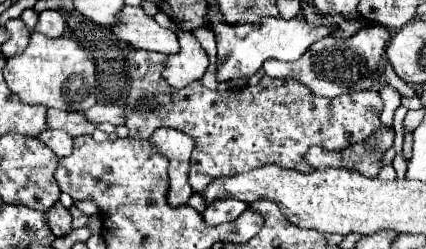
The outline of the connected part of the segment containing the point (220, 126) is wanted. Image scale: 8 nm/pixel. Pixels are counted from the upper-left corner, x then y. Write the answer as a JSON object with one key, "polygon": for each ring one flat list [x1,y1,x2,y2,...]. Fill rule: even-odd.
{"polygon":[[130,46,130,52,128,52,128,68,130,68,130,92,128,92,128,98,126,98,126,104,124,104,124,114,126,114,126,126,130,130,130,138,144,138,148,140,158,128,166,126,166,128,174,128,174,130,180,130,180,132,186,132,188,136,192,136,194,140,194,150,192,150,192,162,190,162,190,186,194,192,202,192,204,186,208,186,214,178,218,176,232,176,232,174,238,174,238,172,248,172,252,168,258,168,258,166,264,166,268,162,276,162,280,164,282,168,290,168,290,170,298,170,298,172,310,172,312,168,310,166,304,166,304,154,310,146,322,146,322,148,328,148,328,150,346,150,348,146,352,144,358,144,358,142,364,142,376,128,380,128,380,112,384,108,382,104,382,98,378,94,378,84,372,84,372,88,368,90,358,90,358,92,350,92,350,94,342,94,342,96,336,96,336,98,320,98,316,94,312,94,312,90,308,90,308,86,296,82,296,80,274,80,270,76,264,76,256,86,244,86,244,88,228,88,228,90,208,90,202,86,200,80,194,80,190,82,188,86,184,88,172,88,164,76,162,76,162,70,166,68,166,60,168,60,168,54,160,54,160,52,148,52,148,50,136,50]]}

